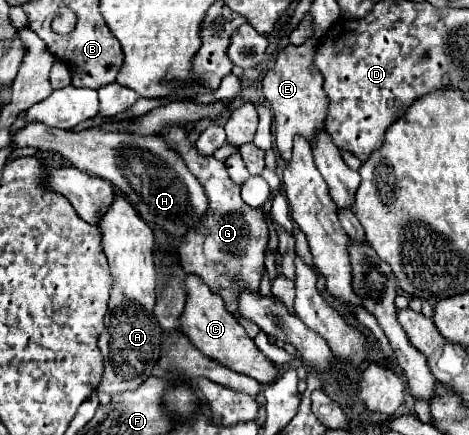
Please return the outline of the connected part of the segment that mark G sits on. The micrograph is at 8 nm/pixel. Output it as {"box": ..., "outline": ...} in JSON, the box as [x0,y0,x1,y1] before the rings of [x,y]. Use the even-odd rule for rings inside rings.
{"box":[159,126,269,338],"outline":[[[165,126],[159,134],[165,138],[165,144],[183,158],[185,166],[199,180],[209,200],[209,208],[201,216],[201,226],[189,228],[187,236],[181,238],[179,256],[181,256],[183,270],[187,274],[199,276],[213,294],[219,294],[225,300],[225,306],[229,308],[229,312],[233,316],[239,316],[239,322],[245,328],[245,332],[251,338],[255,338],[261,332],[261,328],[239,314],[237,292],[239,288],[245,288],[253,294],[261,294],[259,284],[265,274],[265,248],[269,240],[269,226],[265,222],[265,212],[263,208],[251,208],[241,200],[241,194],[239,194],[241,186],[237,186],[229,178],[225,164],[213,156],[199,154],[195,148],[195,142],[189,138],[183,126]]]}

